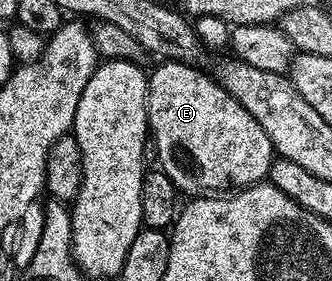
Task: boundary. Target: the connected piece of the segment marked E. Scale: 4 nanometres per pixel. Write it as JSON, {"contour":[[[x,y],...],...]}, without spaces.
{"contour":[[[165,60],[160,63],[154,74],[148,75],[149,91],[145,97],[145,111],[149,117],[147,127],[151,135],[151,146],[157,149],[157,158],[160,169],[174,186],[184,187],[185,170],[181,167],[181,162],[177,159],[177,153],[182,150],[187,157],[193,161],[193,166],[197,169],[197,182],[201,186],[206,186],[209,192],[236,192],[247,186],[255,186],[258,182],[268,179],[269,169],[275,161],[275,151],[267,132],[259,128],[259,120],[235,100],[217,81],[216,77],[204,74],[201,70],[196,70],[196,65],[179,62],[176,60]]]}

